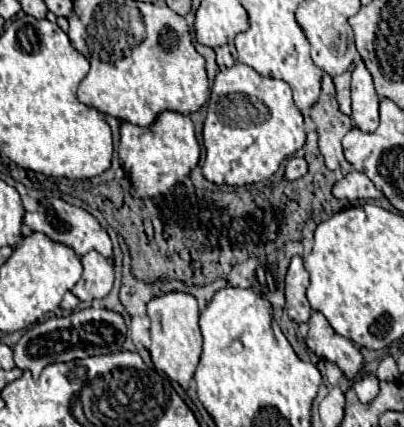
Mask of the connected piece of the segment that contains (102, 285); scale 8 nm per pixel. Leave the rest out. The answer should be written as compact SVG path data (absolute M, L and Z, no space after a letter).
M94 252L82 256L80 260L84 266L84 274L72 292L82 302L92 302L96 298L108 296L108 292L112 290L112 284L114 284L112 260L102 258L100 254L94 254Z

